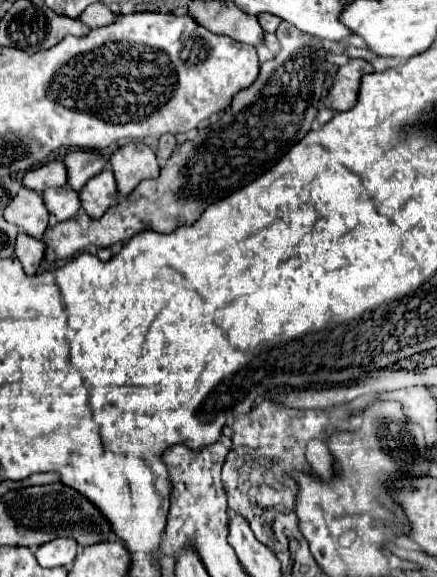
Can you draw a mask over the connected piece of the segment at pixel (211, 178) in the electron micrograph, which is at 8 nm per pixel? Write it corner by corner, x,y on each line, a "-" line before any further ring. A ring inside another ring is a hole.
281,21
275,35
281,51
261,65
257,81
235,95
229,111
207,129
205,137
181,143
161,167
157,179
141,181
129,197
123,197
117,205
107,209
101,219
91,219
83,213
49,227
45,231
45,259
49,263
71,259
89,245
111,247
145,229
171,233
177,225
191,225
207,205
245,187
281,161
289,147
297,145
311,131
317,111
323,107
321,101
327,91
327,51
321,41
301,33
287,21

